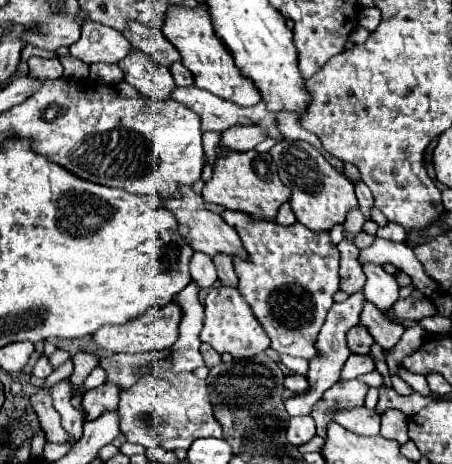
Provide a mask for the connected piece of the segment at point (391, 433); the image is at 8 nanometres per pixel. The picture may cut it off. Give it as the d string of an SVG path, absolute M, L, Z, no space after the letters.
M383 411L381 415L381 435L387 437L387 439L395 439L399 441L401 445L409 441L407 437L407 423L409 423L409 417L401 411Z

